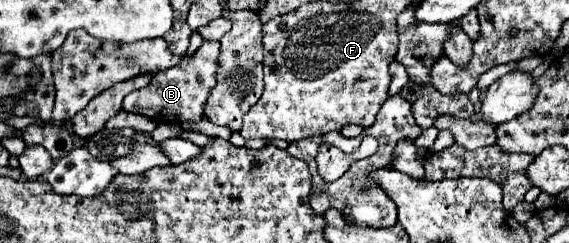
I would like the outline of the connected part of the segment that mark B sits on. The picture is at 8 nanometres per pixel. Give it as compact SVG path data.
M204 41L194 57L184 57L180 65L168 71L156 73L144 89L132 91L124 99L124 111L150 117L154 123L178 123L178 121L198 121L204 117L204 103L210 89L216 85L216 57L220 53L218 41Z

